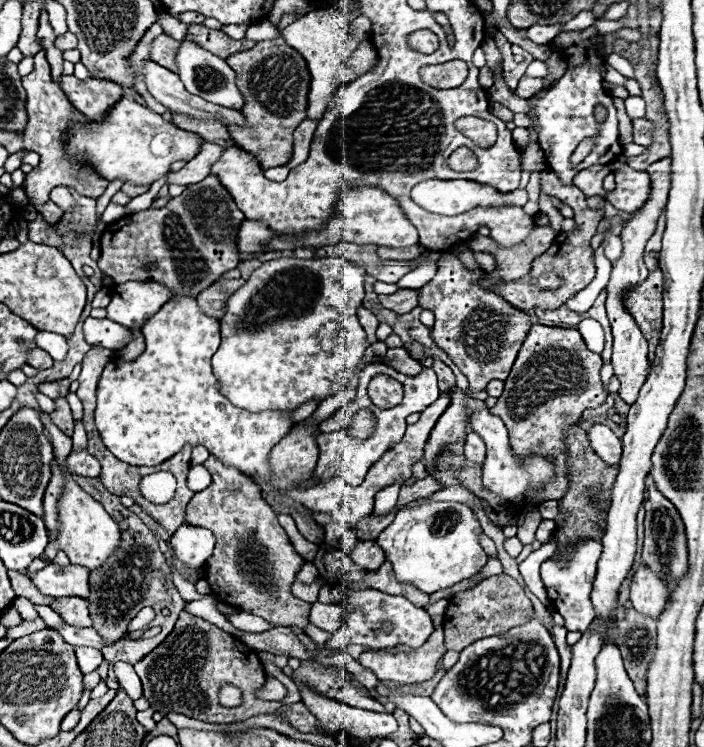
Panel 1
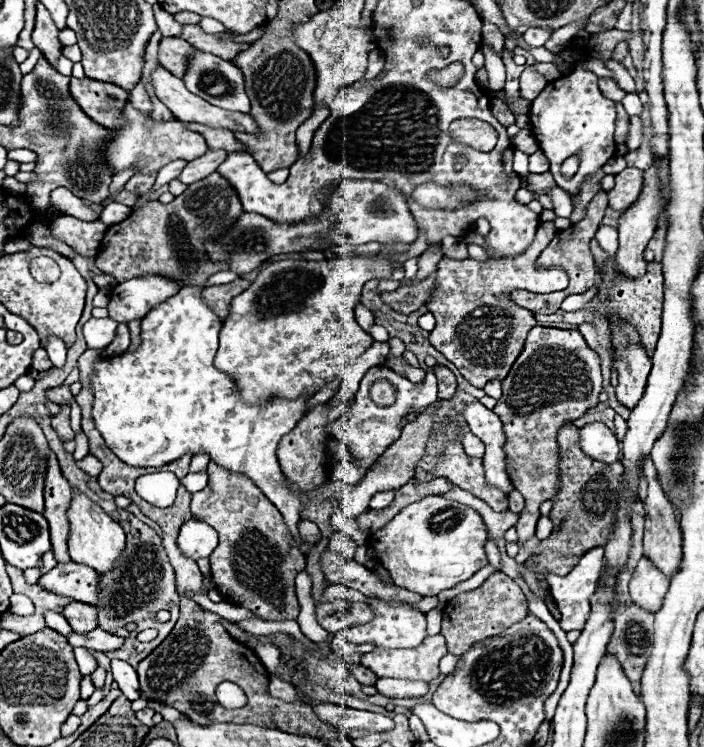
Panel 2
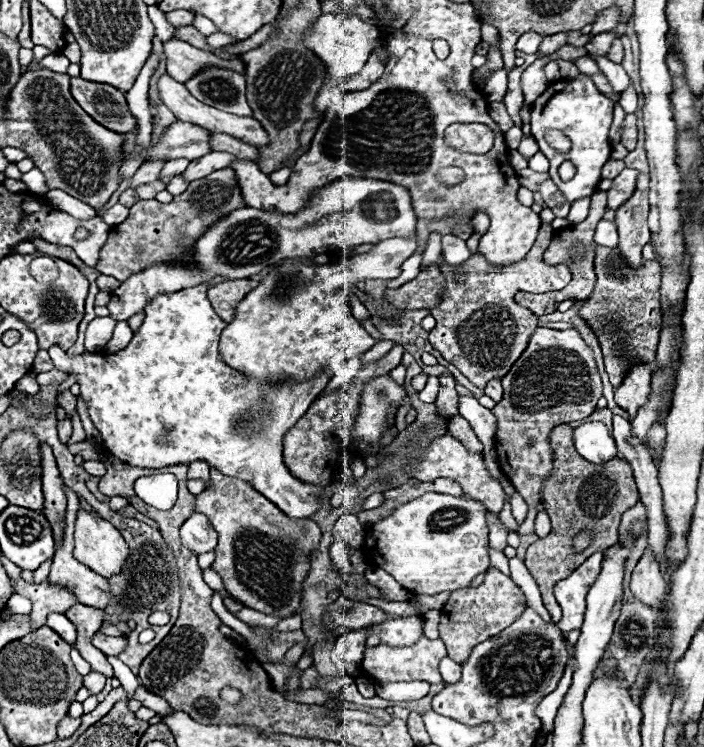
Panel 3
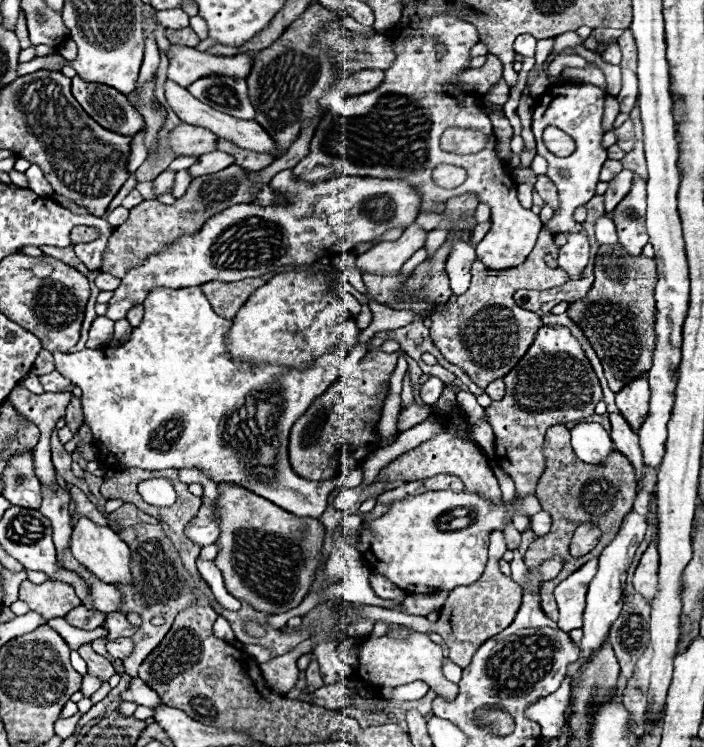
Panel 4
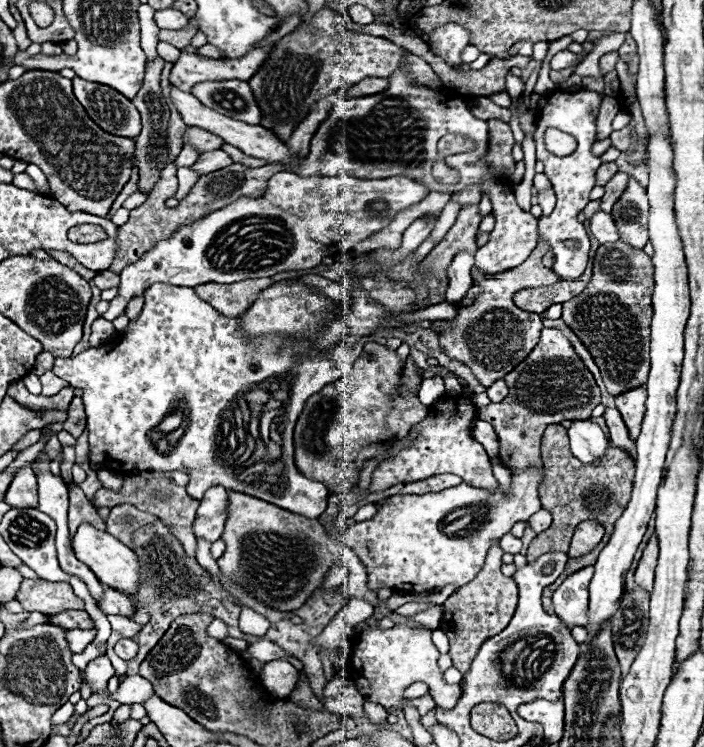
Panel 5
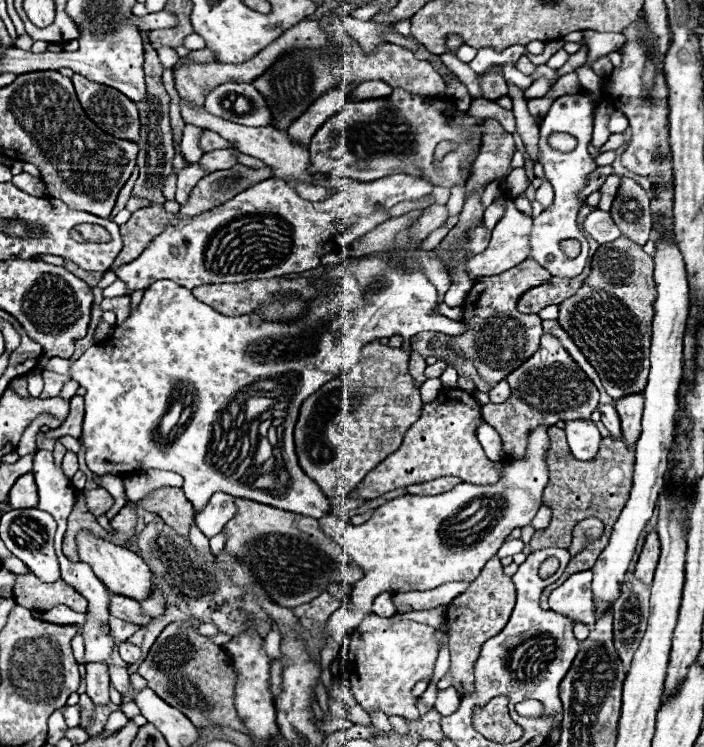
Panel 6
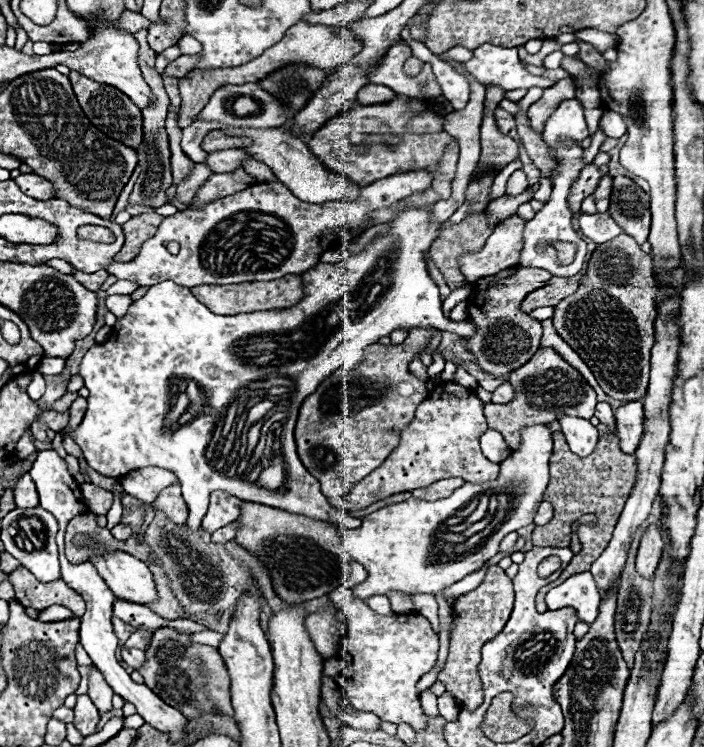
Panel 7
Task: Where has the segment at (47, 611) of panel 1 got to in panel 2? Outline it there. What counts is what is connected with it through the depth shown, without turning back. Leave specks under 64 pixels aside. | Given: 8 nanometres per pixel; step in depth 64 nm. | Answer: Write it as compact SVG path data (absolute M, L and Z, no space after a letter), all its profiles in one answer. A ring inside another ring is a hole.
M48 612L46 616L46 626L50 626L52 630L58 630L62 636L66 636L66 634L70 634L70 624L66 622L66 618L62 616L62 614L56 614L56 612Z

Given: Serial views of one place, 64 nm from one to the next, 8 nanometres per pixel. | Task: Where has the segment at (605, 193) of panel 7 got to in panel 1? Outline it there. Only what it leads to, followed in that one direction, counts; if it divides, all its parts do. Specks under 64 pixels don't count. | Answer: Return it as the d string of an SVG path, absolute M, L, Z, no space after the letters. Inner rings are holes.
M625 164L622 170L614 172L616 188L606 192L606 200L624 212L636 212L648 198L650 192L650 176L646 172L638 172Z

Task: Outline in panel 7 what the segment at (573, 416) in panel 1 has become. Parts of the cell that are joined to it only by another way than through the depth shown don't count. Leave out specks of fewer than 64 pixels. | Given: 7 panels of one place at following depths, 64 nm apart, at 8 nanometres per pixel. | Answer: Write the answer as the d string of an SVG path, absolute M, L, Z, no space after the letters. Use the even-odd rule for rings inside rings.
M552 348L538 350L534 354L534 358L530 358L530 362L526 362L526 366L520 366L510 376L512 376L510 384L516 390L516 400L510 404L486 404L484 414L486 414L488 426L492 430L498 430L512 450L518 448L520 428L524 428L524 426L548 424L566 414L574 414L574 416L586 418L586 420L590 420L594 416L596 392Z

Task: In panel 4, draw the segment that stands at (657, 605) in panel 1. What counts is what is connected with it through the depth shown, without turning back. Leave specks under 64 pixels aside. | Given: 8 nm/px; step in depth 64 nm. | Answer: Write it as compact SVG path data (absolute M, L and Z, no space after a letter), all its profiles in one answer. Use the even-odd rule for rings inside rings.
M650 542L648 550L642 554L642 560L634 572L634 588L648 600L656 596L658 590L658 548L656 542Z

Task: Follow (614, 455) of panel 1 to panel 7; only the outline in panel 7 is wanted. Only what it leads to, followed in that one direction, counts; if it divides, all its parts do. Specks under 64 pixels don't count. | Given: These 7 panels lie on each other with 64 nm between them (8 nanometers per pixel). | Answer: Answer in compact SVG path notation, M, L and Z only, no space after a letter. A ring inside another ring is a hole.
M566 416L566 418L560 418L560 426L562 426L562 434L574 454L584 458L594 452L596 442L598 442L598 430L588 420L576 418L576 416Z

